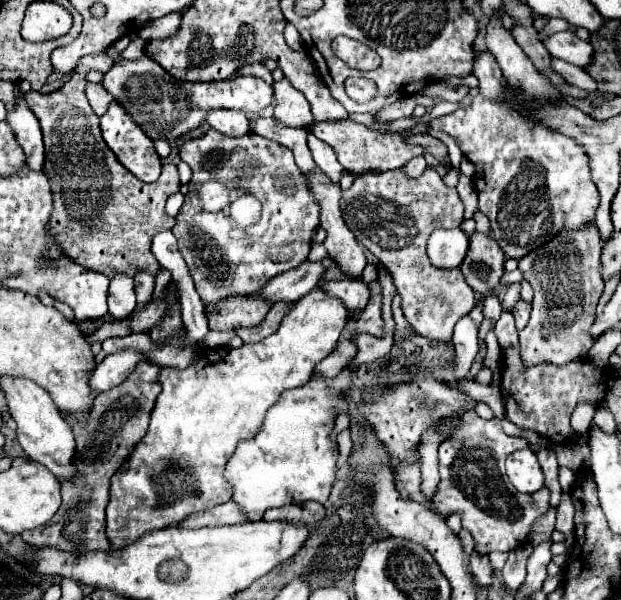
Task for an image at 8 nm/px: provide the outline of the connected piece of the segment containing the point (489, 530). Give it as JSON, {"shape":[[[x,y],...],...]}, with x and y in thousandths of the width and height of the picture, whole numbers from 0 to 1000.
{"shape":[[[752,687],[742,693],[739,710],[733,713],[733,720],[710,740],[710,807],[707,817],[697,830],[697,843],[710,860],[726,860],[726,857],[739,857],[742,860],[742,873],[749,883],[758,887],[762,900],[765,900],[765,917],[771,923],[787,923],[787,920],[820,920],[829,917],[833,910],[849,903],[855,873],[874,860],[884,847],[884,817],[874,813],[862,823],[839,823],[829,817],[829,810],[820,803],[816,790],[813,790],[813,777],[810,767],[839,747],[849,747],[852,737],[845,730],[833,730],[833,727],[816,727],[807,717],[807,700],[794,697],[794,700],[778,700],[771,697],[765,687]]]}

